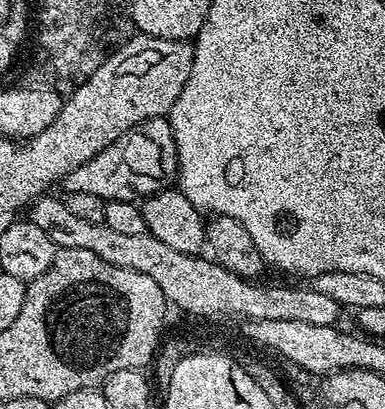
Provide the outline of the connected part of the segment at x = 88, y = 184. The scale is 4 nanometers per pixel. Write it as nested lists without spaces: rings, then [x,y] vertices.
[[[154,117],[141,123],[136,129],[125,131],[121,139],[109,143],[105,151],[97,151],[89,163],[81,163],[61,185],[67,193],[81,191],[97,195],[105,203],[108,201],[133,201],[146,199],[176,184],[179,175],[177,143],[173,139],[173,127],[167,117]]]

